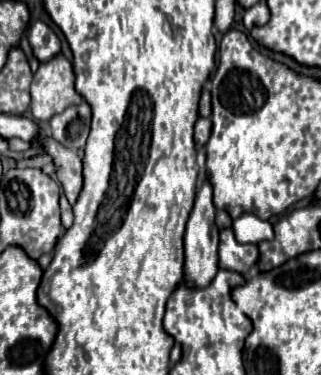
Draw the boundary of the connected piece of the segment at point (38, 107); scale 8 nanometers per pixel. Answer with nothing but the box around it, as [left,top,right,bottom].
[30,55,82,121]

